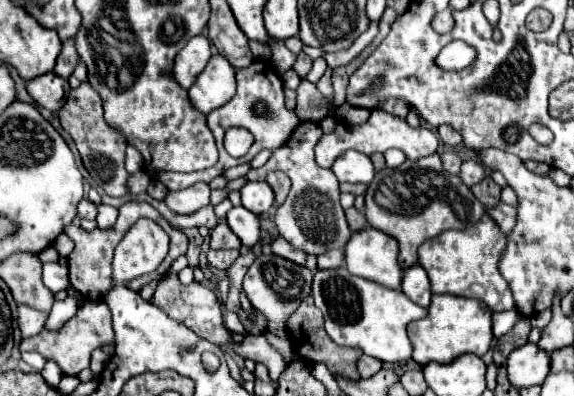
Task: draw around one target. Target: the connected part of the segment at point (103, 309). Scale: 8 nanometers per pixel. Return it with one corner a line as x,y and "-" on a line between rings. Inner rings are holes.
87,300
85,306
65,324
65,328
57,332
39,332
37,336
33,338
27,338
21,342
21,352
25,350
33,350
33,352
39,352
43,358
47,360
55,360
63,374
69,374
69,376
75,376
77,372
81,372
83,368
89,368
89,358
91,358
91,352
95,348
101,348
103,344
111,344
113,342
113,328
111,328
111,312
109,312
109,306
101,300
101,302
91,302

